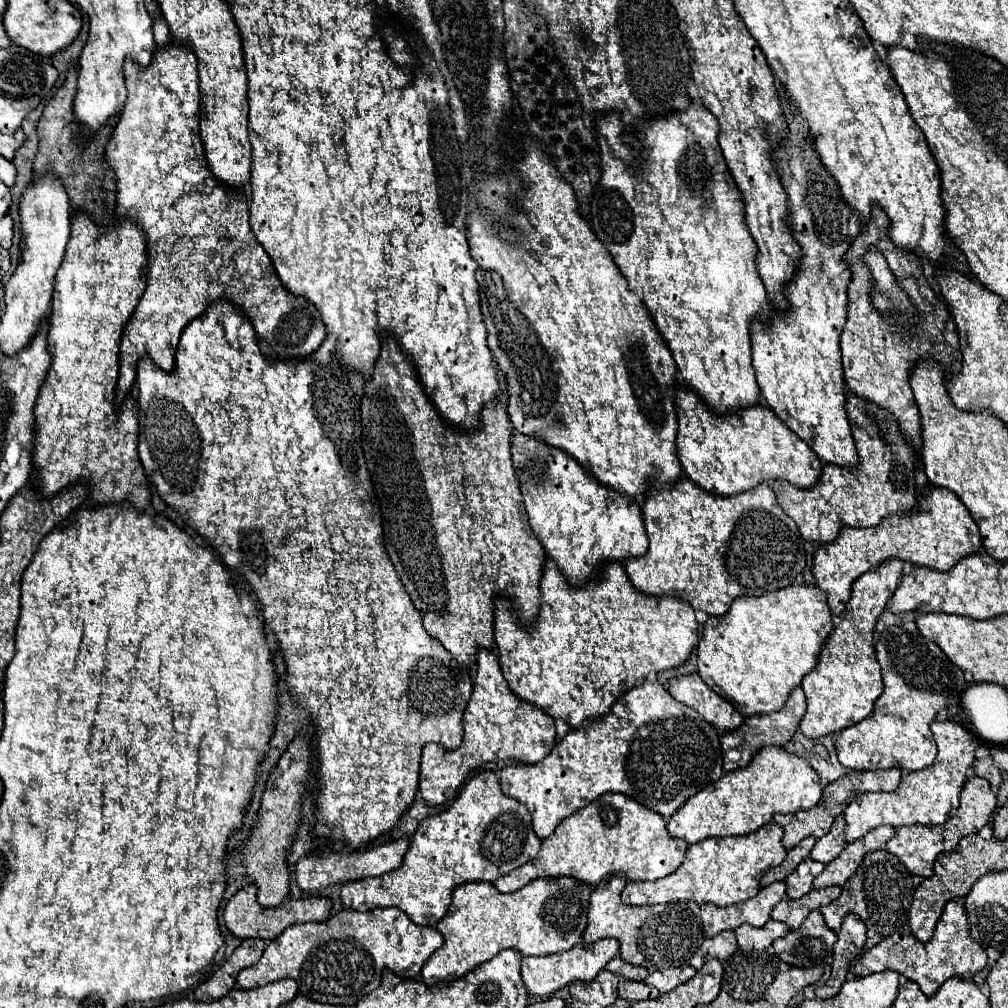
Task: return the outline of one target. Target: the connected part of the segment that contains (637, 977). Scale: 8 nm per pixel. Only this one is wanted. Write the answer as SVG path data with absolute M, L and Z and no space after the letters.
M619 957L611 959L611 961L605 965L605 969L611 971L611 973L621 975L621 977L625 977L625 979L631 979L631 981L645 981L647 975L649 975L643 967L641 967L641 969L639 969L639 967L633 967L633 965L625 963L625 961L619 959Z

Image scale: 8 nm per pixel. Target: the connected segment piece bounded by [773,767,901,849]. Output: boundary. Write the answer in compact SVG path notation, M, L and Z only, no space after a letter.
M895 767L895 769L885 769L885 771L847 771L843 777L839 777L837 781L829 783L825 789L823 789L823 799L817 807L809 809L809 811L797 811L793 815L775 815L773 821L783 829L783 847L785 849L791 849L793 845L797 845L799 841L803 841L805 837L823 837L829 829L831 829L831 823L837 815L841 815L847 805L861 793L865 791L895 791L897 785L901 781L901 771Z

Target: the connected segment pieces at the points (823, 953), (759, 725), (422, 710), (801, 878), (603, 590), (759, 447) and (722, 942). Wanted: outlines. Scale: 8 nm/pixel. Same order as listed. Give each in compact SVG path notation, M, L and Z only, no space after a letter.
M811 911L799 931L773 941L775 955L791 967L829 965L837 935L825 927L819 911Z
M795 687L789 695L789 701L785 703L785 707L773 715L753 715L747 717L745 723L741 725L741 729L725 733L721 739L723 745L723 769L725 771L737 771L743 769L751 763L751 759L761 751L763 745L777 745L783 747L787 741L793 739L793 733L799 729L799 723L803 719L807 711L807 703L805 703L805 695L801 687Z
M221 301L213 303L213 307L209 307L209 311L205 313L207 315L193 319L193 323L185 327L179 349L175 353L173 373L163 373L151 359L141 359L141 365L137 365L139 459L143 459L141 463L147 469L147 475L161 499L173 511L179 511L183 521L211 545L225 567L237 571L253 587L259 599L265 627L273 633L275 645L285 661L287 693L295 707L307 711L309 721L315 729L317 781L311 795L315 801L315 825L311 827L311 833L315 837L327 839L329 843L343 843L349 849L359 849L375 837L391 831L399 823L401 815L415 801L421 749L427 743L439 743L445 749L455 749L461 745L461 719L471 697L471 677L467 671L463 673L461 667L453 663L451 655L441 647L441 643L435 643L437 639L427 635L421 623L421 615L401 587L395 567L385 553L377 497L373 495L373 485L359 441L359 405L365 381L347 367L341 367L335 353L335 339L327 337L321 347L309 359L305 359L305 363L265 363L263 353L257 347L257 335L253 335L253 325L249 325L249 321L241 315L241 311L237 311L237 307Z
M805 859L803 863L799 863L799 867L785 879L787 883L787 897L789 899L799 899L803 895L807 895L813 887L813 879L825 869L823 863L817 863L813 859Z
M547 559L545 563L545 569L543 569L543 579L541 579L541 595L543 595L543 603L541 603L541 611L539 611L539 619L535 625L531 627L523 627L519 625L517 617L515 617L515 611L511 609L509 601L507 599L499 599L495 603L495 645L497 645L497 651L499 651L499 663L501 663L501 671L511 687L511 691L521 699L521 701L527 701L535 707L539 707L541 711L545 711L547 715L551 715L553 719L563 719L571 729L579 729L583 727L587 721L591 719L601 719L609 713L609 707L613 707L613 703L625 695L629 689L633 689L635 685L641 685L651 673L661 673L665 669L675 669L679 665L683 665L691 651L697 647L699 643L699 633L697 633L697 619L695 619L695 611L689 603L677 599L677 597L649 597L649 595L643 595L639 591L635 591L635 587L631 587L629 583L629 577L625 575L625 569L621 563L607 563L599 575L595 579L591 579L587 585L583 587L573 587L573 585L567 585L565 577L559 573L557 565Z
M679 387L677 395L677 457L683 473L701 489L713 495L739 495L751 491L759 483L783 479L799 489L819 483L823 463L765 403L735 411L731 415L713 415L705 403L687 387Z
M723 931L719 933L717 937L711 937L707 939L699 949L697 953L693 955L691 959L691 967L693 969L701 969L703 963L711 961L711 959L717 959L717 961L723 961L723 959L729 959L737 949L737 941L735 941L735 933L733 931Z

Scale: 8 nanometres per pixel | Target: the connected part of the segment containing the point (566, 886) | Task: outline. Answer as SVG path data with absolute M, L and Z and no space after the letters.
M535 879L517 893L499 893L491 883L467 883L453 891L449 913L437 923L445 943L425 963L421 979L427 985L455 981L477 965L491 961L503 949L517 949L521 955L563 953L581 943L587 925L591 889L575 879Z

